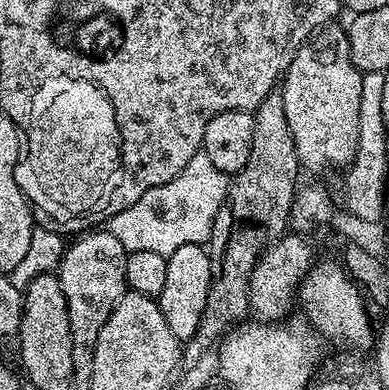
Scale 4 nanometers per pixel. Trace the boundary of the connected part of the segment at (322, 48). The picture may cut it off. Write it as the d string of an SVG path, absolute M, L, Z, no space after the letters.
M326 27L306 42L279 84L287 126L291 126L291 138L295 138L297 162L304 171L344 169L357 157L363 73L351 62L346 29L337 27Z

